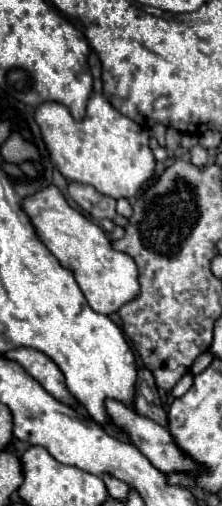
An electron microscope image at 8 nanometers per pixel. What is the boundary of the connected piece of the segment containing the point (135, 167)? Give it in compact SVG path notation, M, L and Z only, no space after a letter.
M93 94L89 98L87 114L81 122L75 122L73 116L69 114L69 110L57 102L41 104L35 110L35 120L41 128L41 136L51 154L53 164L71 182L89 184L95 190L99 190L99 194L119 200L119 198L133 198L141 190L141 186L147 184L155 174L155 156L149 148L149 132L143 126L139 126L137 122L133 122L131 118L119 114L101 94Z

